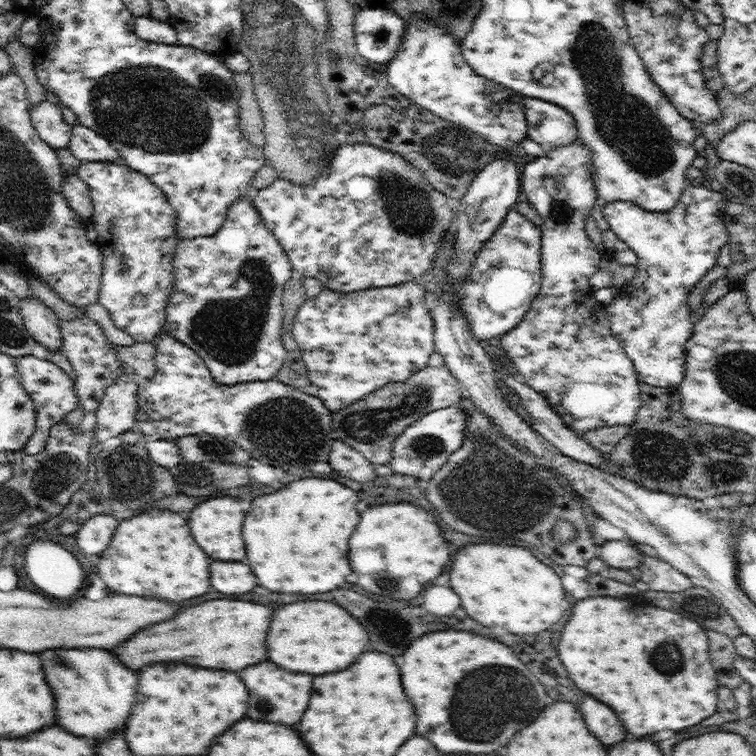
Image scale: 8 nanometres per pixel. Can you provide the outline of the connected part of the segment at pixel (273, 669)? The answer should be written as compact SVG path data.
M270 660L256 664L256 666L250 666L250 668L244 668L242 672L238 672L238 676L248 686L250 696L254 696L254 698L250 698L250 704L248 704L248 716L250 718L264 720L264 722L272 720L276 724L286 724L286 726L300 722L300 718L302 718L302 714L304 714L304 710L308 708L308 702L310 702L312 678L314 676L288 672L288 670L276 666Z

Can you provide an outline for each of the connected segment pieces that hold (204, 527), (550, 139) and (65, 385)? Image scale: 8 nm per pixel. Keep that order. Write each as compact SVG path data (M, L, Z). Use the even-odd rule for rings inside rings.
M224 496L224 498L206 500L190 512L188 522L192 528L192 536L196 538L200 548L204 548L204 552L208 556L212 556L214 560L244 560L246 558L244 542L242 542L244 512L242 512L240 502L236 498Z
M524 100L527 136L545 151L572 144L579 137L576 120L563 107L550 102Z
M33 355L19 357L17 367L22 386L30 395L36 409L36 428L25 444L23 451L28 454L38 454L46 446L50 429L62 421L68 412L73 411L78 406L79 400L74 388L75 381L66 375L58 365L48 359L36 358Z

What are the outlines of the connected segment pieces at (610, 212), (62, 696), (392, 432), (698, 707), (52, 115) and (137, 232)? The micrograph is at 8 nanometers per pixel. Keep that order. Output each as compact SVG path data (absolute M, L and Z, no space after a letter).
M698 181L684 189L678 204L669 211L650 212L622 200L608 203L603 209L608 226L638 257L633 279L618 288L614 300L607 304L607 313L612 336L633 362L639 383L661 388L678 387L685 377L685 346L694 326L692 310L687 303L688 295L697 282L717 265L720 250L728 243L723 211L729 201L729 196L720 188L708 189Z
M58 648L56 652L46 650L46 652L40 652L38 656L44 666L46 682L50 684L50 690L54 692L54 698L56 698L56 722L66 732L72 732L72 734L84 736L84 738L92 738L92 740L104 740L110 734L114 734L126 726L124 720L128 720L130 710L136 702L138 674L130 668L124 668L124 664L114 654L100 650L100 648L84 648L84 650Z
M434 352L423 370L414 372L408 380L381 386L357 403L332 412L331 437L355 448L371 463L388 465L393 442L407 426L429 412L459 404L462 402L463 393L458 380L445 365L443 356Z
M594 596L580 600L572 608L572 618L562 630L560 662L580 690L604 702L618 714L628 732L644 736L660 730L682 730L716 712L718 682L709 657L707 631L694 619L654 606L641 596L627 599Z
M48 100L29 107L30 120L38 136L53 149L66 148L72 137L72 126L63 118L62 108Z
M81 162L77 175L90 187L93 215L89 221L94 225L94 230L98 232L96 243L103 252L103 269L98 303L108 312L116 328L123 330L133 338L132 342L151 342L155 344L159 339L158 335L161 335L161 332L165 330L167 302L170 293L173 291L173 282L175 279L173 256L177 244L182 242L180 237L178 237L177 212L170 206L170 203L167 202L166 195L162 192L161 188L158 188L158 186L141 172L136 172L136 170L129 168L124 162L118 164L110 164L110 162Z

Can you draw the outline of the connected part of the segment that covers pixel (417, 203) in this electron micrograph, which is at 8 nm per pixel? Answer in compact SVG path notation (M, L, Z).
M346 143L338 146L335 150L330 165L326 164L324 171L320 171L315 183L309 186L302 186L291 183L289 180L276 179L272 184L252 192L251 203L258 209L266 228L276 236L279 243L286 251L288 258L293 266L294 274L300 277L314 277L320 279L323 288L341 293L361 291L371 288L389 287L401 285L402 283L412 283L421 280L433 266L435 254L439 249L439 242L446 233L451 233L454 228L455 210L452 206L452 198L443 192L438 192L423 175L422 171L412 168L412 164L406 164L402 156L395 152L387 151L385 148L375 147L373 144L366 143Z

